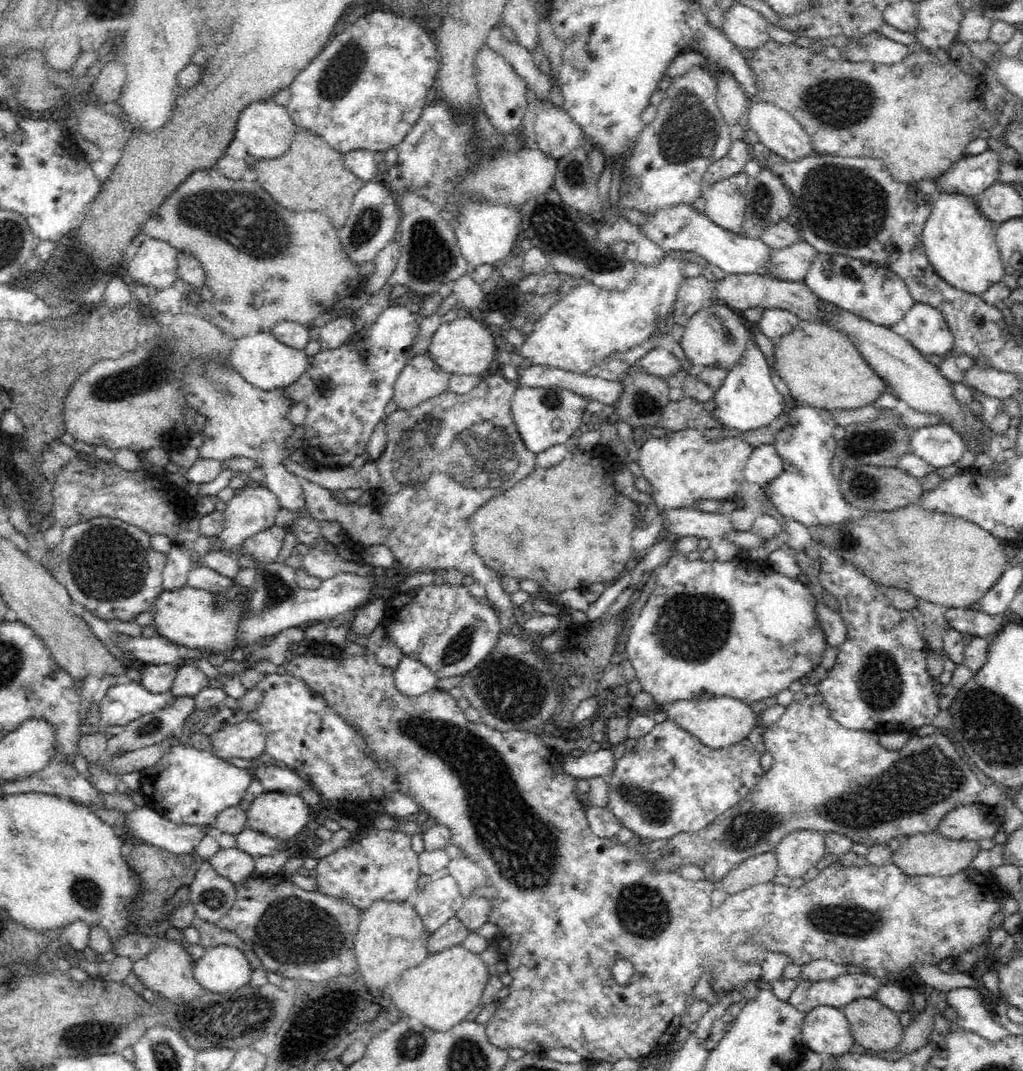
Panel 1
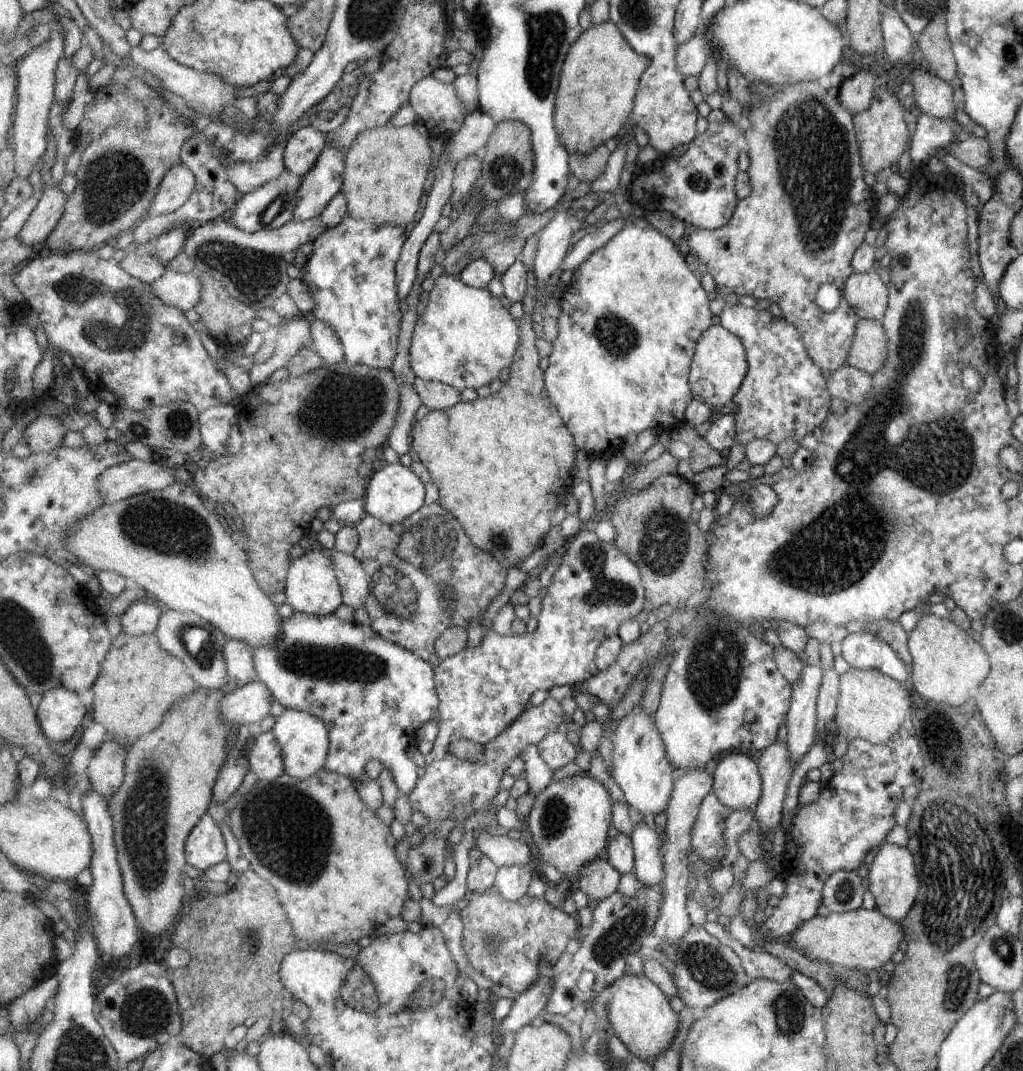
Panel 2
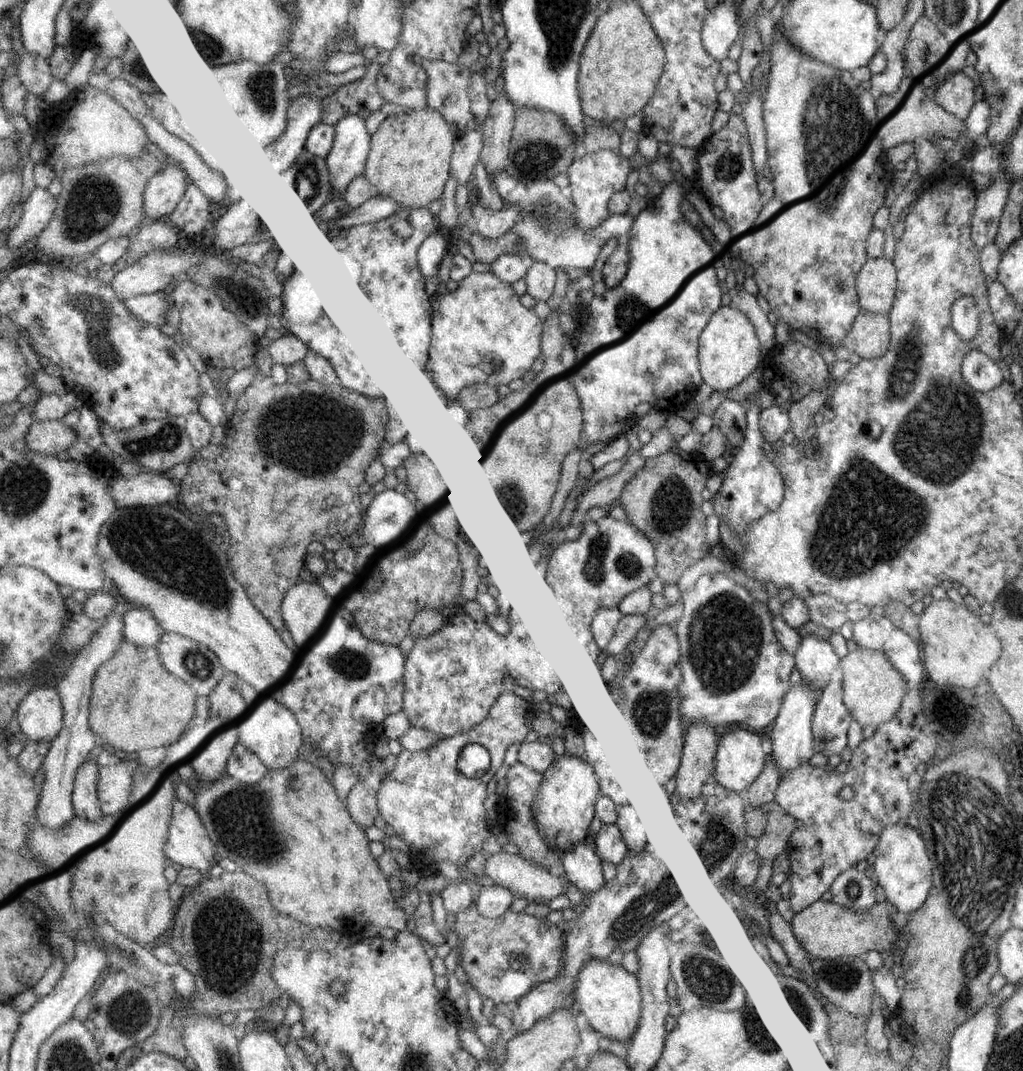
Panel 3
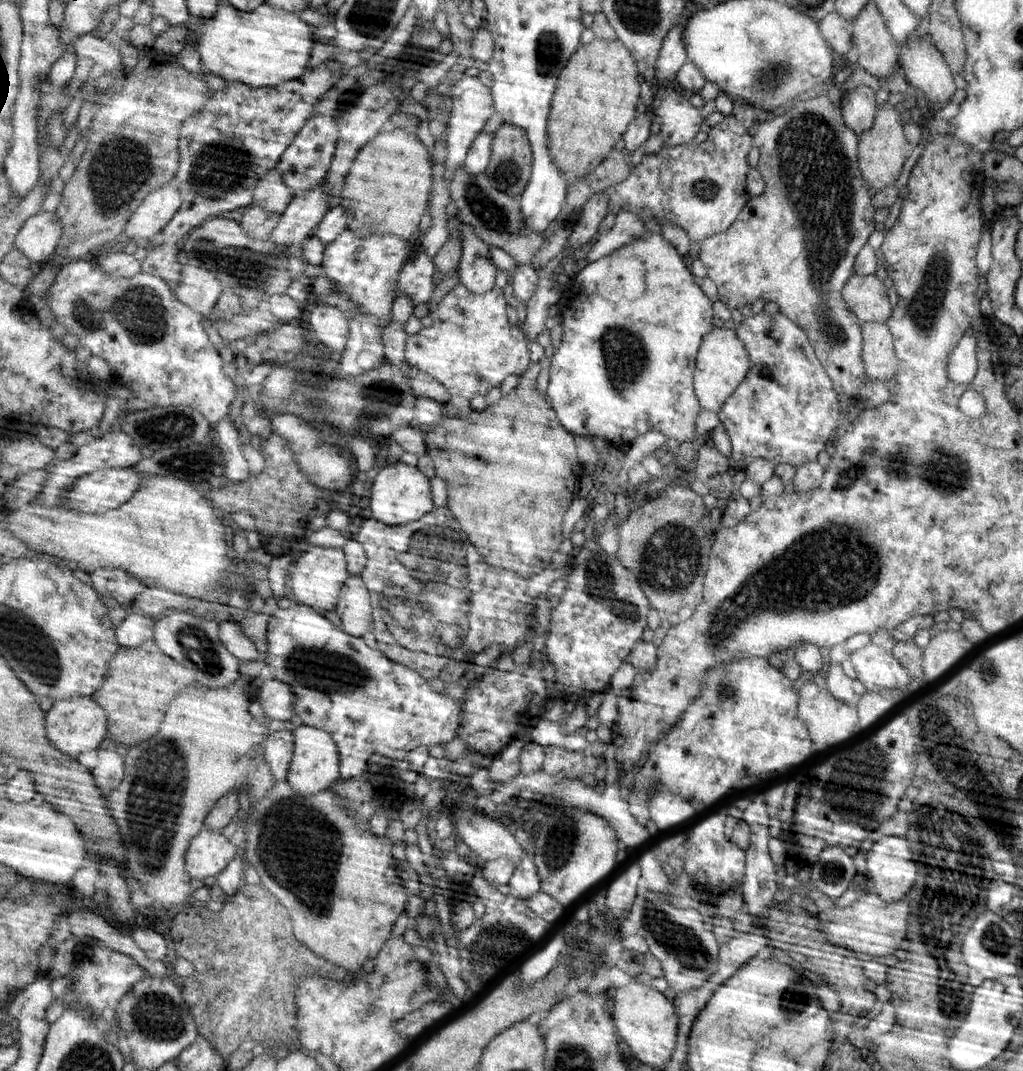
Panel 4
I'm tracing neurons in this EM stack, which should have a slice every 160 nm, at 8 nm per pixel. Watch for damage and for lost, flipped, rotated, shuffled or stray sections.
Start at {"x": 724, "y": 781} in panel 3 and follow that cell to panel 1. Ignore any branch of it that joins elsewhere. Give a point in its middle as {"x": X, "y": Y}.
{"x": 283, "y": 816}

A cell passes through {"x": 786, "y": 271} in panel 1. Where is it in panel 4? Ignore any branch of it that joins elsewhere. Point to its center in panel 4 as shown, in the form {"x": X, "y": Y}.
{"x": 272, "y": 193}

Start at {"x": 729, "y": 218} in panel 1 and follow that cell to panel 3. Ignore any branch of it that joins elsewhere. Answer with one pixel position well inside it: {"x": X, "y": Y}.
{"x": 154, "y": 309}

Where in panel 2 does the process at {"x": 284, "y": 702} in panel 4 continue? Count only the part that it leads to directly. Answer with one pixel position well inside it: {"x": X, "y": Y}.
{"x": 251, "y": 704}

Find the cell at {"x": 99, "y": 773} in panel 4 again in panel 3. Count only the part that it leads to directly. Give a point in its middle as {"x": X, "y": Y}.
{"x": 115, "y": 784}

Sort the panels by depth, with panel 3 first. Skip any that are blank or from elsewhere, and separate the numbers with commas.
3, 2, 4, 1

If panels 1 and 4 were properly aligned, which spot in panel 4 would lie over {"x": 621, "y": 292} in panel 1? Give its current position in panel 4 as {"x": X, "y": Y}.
{"x": 285, "y": 400}

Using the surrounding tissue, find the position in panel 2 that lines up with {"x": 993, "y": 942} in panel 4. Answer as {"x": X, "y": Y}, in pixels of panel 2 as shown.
{"x": 998, "y": 949}

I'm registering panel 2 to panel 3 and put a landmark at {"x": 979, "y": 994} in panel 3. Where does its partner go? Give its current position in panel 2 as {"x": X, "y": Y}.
{"x": 966, "y": 1005}

